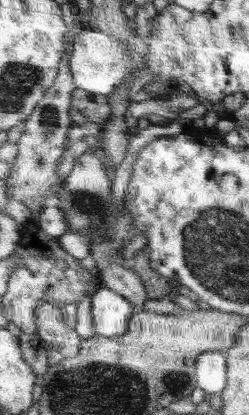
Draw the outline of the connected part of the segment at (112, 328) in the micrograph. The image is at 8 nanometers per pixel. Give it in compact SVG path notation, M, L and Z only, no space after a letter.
M100 284L100 288L92 295L92 316L94 317L95 334L108 338L120 336L127 331L132 316L132 304L118 292Z

